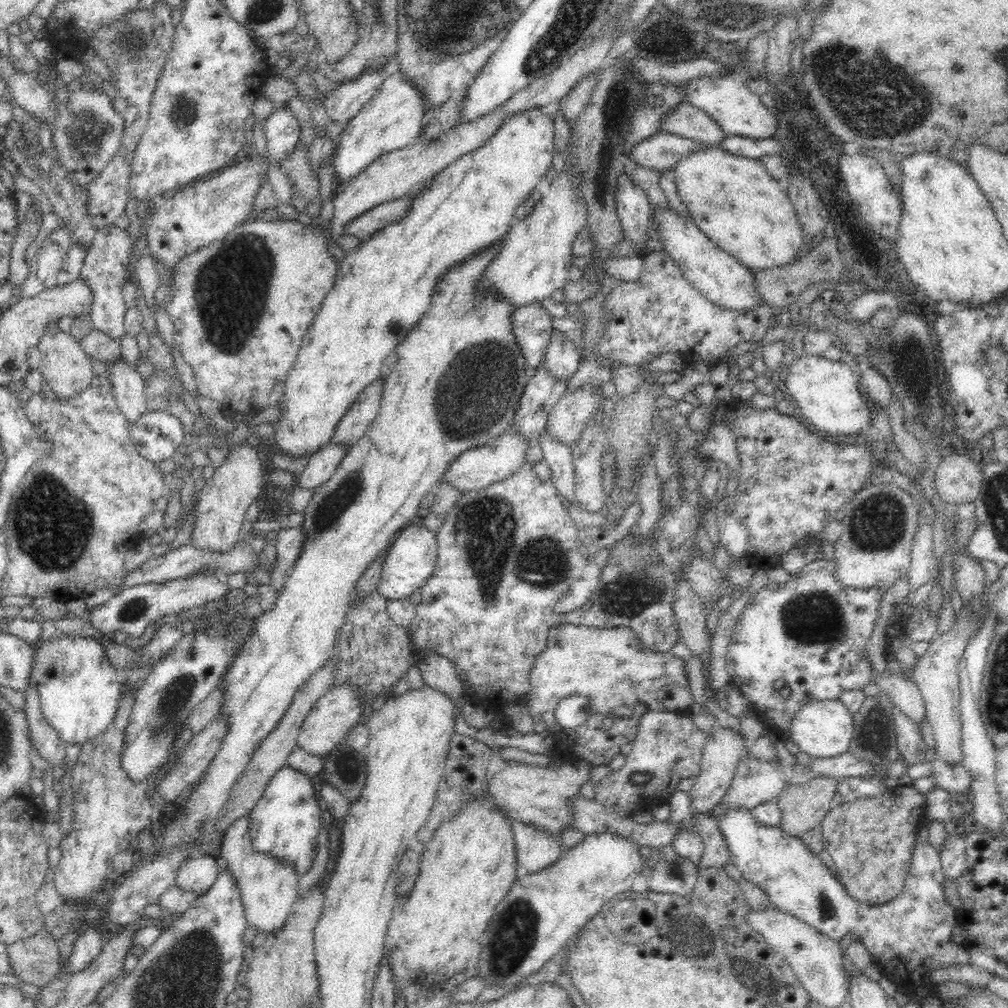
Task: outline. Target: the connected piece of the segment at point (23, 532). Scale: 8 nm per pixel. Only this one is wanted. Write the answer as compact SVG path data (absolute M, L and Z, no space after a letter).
M95 374L84 392L80 392L78 396L74 397L62 398L57 396L56 398L50 398L42 391L32 393L32 396L23 404L23 409L28 420L36 426L38 436L46 437L46 439L52 441L52 450L48 452L50 453L48 458L38 460L28 470L19 490L11 499L12 504L10 504L8 516L6 516L6 545L8 546L9 562L1 584L1 596L28 596L30 598L50 596L52 599L65 601L77 596L85 597L99 588L106 588L106 586L113 588L121 584L127 576L127 570L125 569L126 555L135 548L139 540L144 538L141 530L142 522L154 512L165 513L167 505L171 501L170 488L167 488L165 483L164 470L160 469L159 463L153 463L142 458L134 450L129 439L132 422L118 407L114 393L111 391L109 377L106 377L106 375Z

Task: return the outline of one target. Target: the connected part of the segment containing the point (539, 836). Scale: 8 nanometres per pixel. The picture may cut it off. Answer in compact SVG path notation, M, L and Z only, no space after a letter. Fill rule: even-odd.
M522 821L509 823L517 860L528 872L538 872L560 856L560 840L546 829Z

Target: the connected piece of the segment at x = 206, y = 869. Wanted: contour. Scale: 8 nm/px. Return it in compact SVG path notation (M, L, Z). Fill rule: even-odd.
M210 855L192 856L188 858L178 876L175 884L187 891L195 892L197 896L208 892L214 884L217 874L216 857Z

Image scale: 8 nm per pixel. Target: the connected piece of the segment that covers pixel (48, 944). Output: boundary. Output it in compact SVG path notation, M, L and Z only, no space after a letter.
M41 929L36 934L7 944L6 954L12 975L24 985L44 987L62 970L58 945L50 930Z

